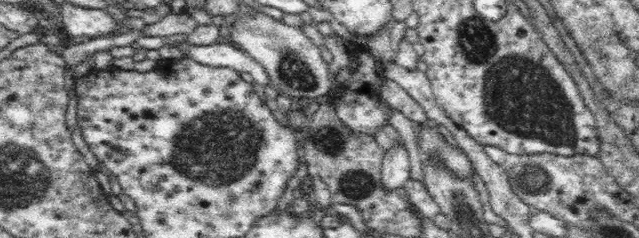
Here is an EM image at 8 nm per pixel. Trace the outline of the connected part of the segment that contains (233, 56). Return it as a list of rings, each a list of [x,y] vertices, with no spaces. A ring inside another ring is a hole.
[[[225,39],[213,45],[192,45],[188,51],[188,57],[203,65],[230,67],[236,72],[245,71],[245,73],[250,73],[254,81],[262,86],[270,83],[267,72],[261,63]]]

